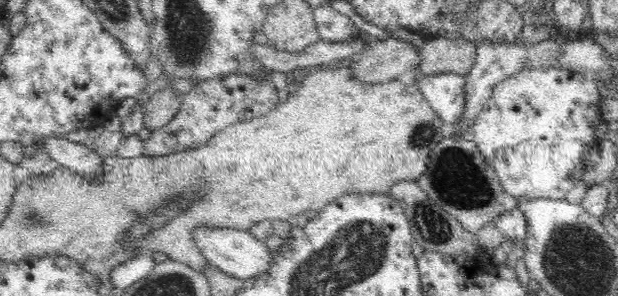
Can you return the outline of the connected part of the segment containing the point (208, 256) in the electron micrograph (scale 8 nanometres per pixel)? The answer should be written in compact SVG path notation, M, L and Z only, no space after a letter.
M201 227L194 232L194 241L208 264L216 266L220 271L239 278L248 280L260 274L266 274L272 268L272 254L265 241L260 241L251 233L232 228Z

